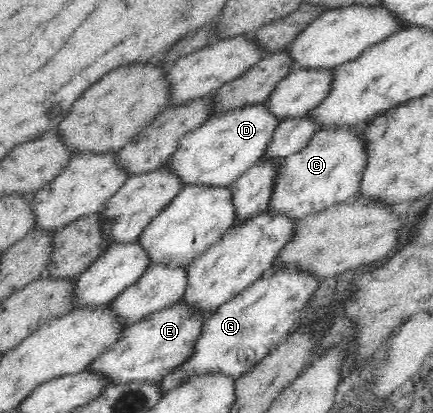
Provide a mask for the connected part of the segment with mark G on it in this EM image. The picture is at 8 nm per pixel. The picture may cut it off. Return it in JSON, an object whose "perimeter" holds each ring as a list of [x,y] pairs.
{"perimeter":[[[279,271],[255,280],[232,300],[206,316],[187,359],[156,382],[160,395],[174,391],[196,376],[240,378],[287,338],[310,296],[321,289],[320,280],[301,272]]]}

